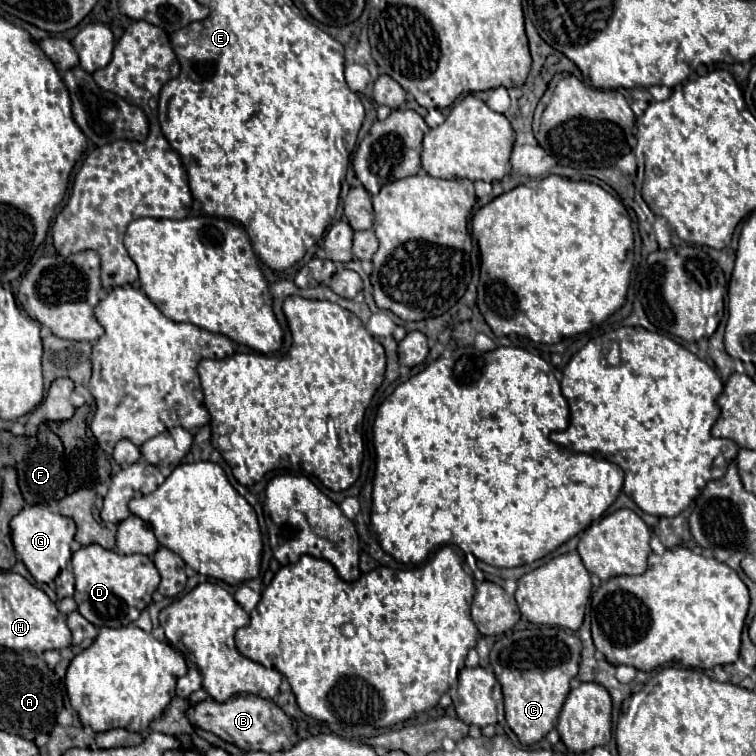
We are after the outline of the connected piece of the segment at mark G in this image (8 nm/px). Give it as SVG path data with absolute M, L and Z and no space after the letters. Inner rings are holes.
M30 505L30 507L24 507L10 521L10 527L12 527L14 549L16 549L16 553L20 553L30 575L38 583L52 583L56 579L56 575L70 561L70 555L72 555L70 543L76 533L76 523L68 517L62 517L60 513L52 513L46 505Z

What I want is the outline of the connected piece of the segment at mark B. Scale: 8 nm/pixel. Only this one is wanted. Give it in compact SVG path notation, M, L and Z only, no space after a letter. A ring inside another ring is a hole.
M250 693L234 695L224 703L202 701L202 703L188 709L188 719L192 725L198 725L206 731L212 731L220 739L234 743L244 751L266 751L266 753L286 751L294 745L292 739L296 735L292 717L286 715L282 711L282 707L278 707L274 701L268 701L268 699L262 699L258 695L250 695ZM268 723L276 723L280 727L280 731L270 731L266 727Z

